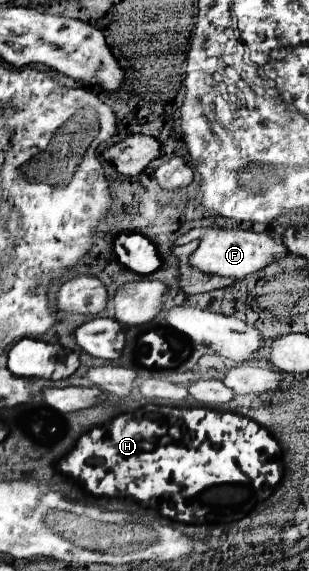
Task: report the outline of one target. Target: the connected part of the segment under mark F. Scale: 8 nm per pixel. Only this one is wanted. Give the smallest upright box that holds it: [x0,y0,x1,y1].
[174,227,286,277]

